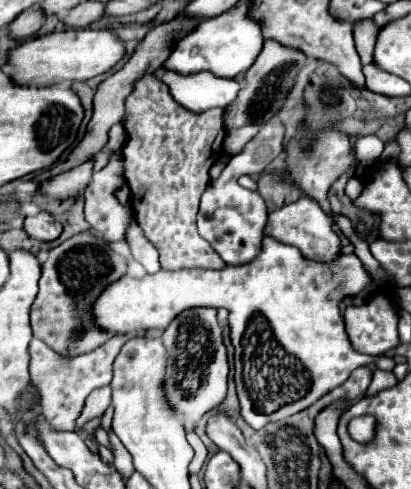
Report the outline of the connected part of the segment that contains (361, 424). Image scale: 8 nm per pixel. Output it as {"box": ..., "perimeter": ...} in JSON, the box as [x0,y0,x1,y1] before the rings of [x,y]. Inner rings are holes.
{"box":[349,417,375,443],"perimeter":[[[355,417],[349,423],[349,435],[359,443],[367,443],[373,439],[373,433],[375,433],[373,425],[375,425],[373,417]]]}

